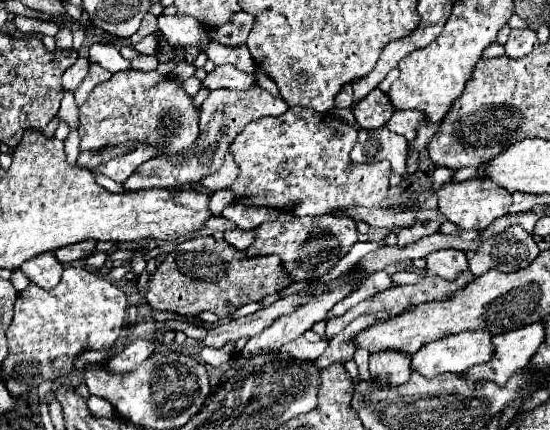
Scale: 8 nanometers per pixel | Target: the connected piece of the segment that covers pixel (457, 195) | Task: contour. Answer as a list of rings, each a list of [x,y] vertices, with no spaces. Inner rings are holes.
[[[478,179],[446,183],[438,187],[436,195],[438,195],[438,209],[442,211],[442,215],[460,229],[486,229],[496,217],[506,215],[508,207],[512,205],[512,195],[506,189],[488,181],[480,183]]]

